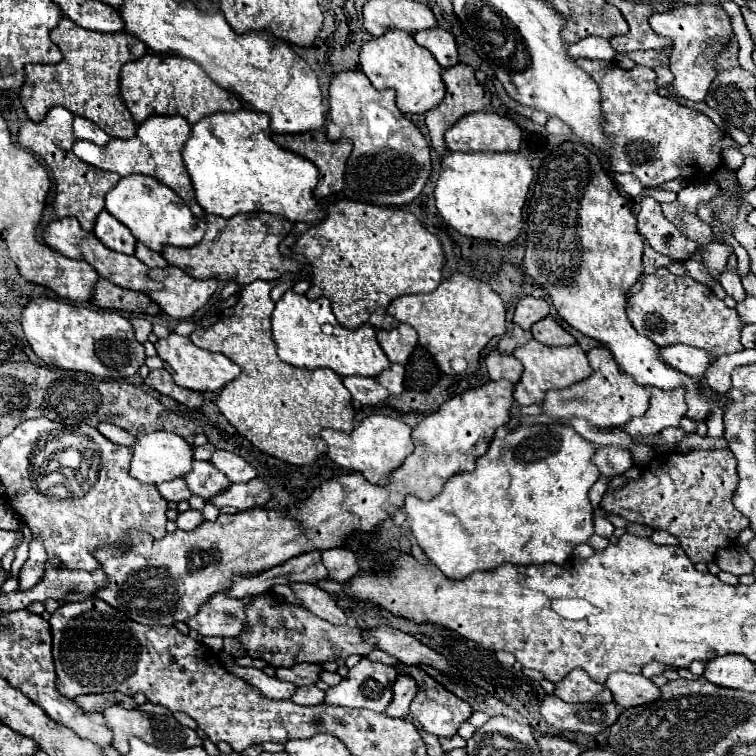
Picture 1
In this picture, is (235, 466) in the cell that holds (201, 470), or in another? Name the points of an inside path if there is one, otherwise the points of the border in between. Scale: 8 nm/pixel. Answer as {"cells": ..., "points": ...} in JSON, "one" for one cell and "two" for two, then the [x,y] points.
{"cells":"two","points":[[209,461],[210,463],[212,463],[214,467],[216,467],[218,471],[221,471],[221,474],[226,475],[226,477],[231,482]]}

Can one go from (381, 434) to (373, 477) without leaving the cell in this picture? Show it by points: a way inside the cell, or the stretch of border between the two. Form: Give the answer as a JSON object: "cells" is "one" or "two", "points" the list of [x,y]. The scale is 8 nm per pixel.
{"cells":"one","points":[[379,456]]}

